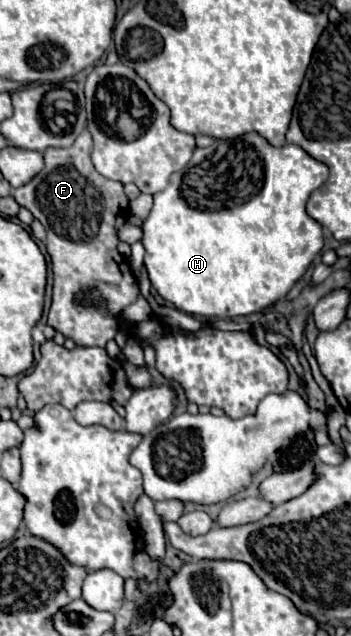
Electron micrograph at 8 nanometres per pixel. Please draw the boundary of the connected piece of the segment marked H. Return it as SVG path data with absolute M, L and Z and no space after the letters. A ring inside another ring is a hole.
M246 133L242 137L236 137L236 141L222 141L220 139L220 141L214 141L210 147L196 149L190 163L186 165L186 169L172 173L168 187L154 195L154 207L142 225L142 229L144 229L142 245L146 249L144 265L148 269L148 277L152 281L152 287L160 293L162 299L170 301L176 309L190 313L190 315L206 317L206 319L214 319L214 317L232 319L236 315L252 315L252 313L258 313L266 307L270 307L272 303L282 299L292 289L292 285L306 273L312 259L320 253L320 249L324 245L322 225L306 213L306 201L308 201L310 193L314 189L318 189L326 179L328 179L328 167L322 161L316 161L314 157L310 157L302 147L292 145L292 143L286 143L284 147L272 147L264 137L260 137L256 133ZM210 165L216 167L212 183L208 181L208 167Z

